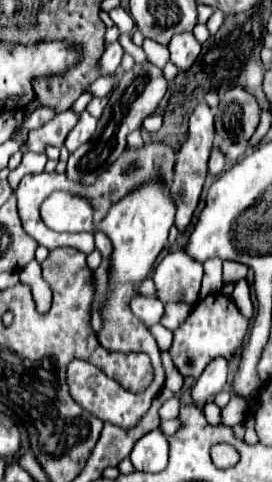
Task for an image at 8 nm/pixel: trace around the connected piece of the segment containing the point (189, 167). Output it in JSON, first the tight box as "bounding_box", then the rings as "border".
{"bounding_box":[173,102,213,230],"border":[[[199,102],[197,108],[191,114],[189,120],[189,138],[183,142],[183,146],[177,152],[177,164],[175,164],[175,182],[173,182],[173,196],[177,200],[177,216],[175,216],[175,224],[181,230],[185,230],[193,218],[193,212],[199,204],[201,198],[201,190],[203,190],[203,182],[207,176],[207,160],[213,148],[213,112],[205,102]]]}

